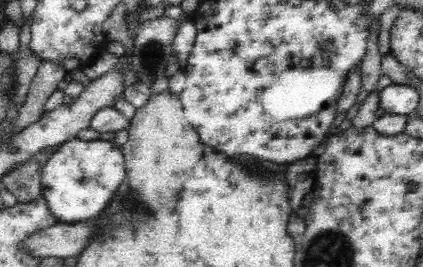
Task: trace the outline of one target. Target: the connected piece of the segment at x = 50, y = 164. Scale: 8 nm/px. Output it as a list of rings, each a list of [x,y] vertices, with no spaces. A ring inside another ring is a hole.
[[[78,137],[58,146],[41,172],[43,198],[49,212],[64,224],[93,219],[104,211],[127,181],[125,159],[113,141],[82,140]]]

